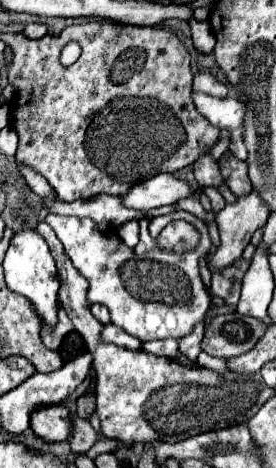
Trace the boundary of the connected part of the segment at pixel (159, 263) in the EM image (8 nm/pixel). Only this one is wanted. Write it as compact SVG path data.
M173 211L153 217L149 227L151 237L157 237L171 221L187 221L199 231L199 243L185 253L169 253L157 247L143 253L143 261L119 239L117 231L109 229L105 223L93 223L89 217L79 219L59 215L47 215L43 221L55 231L75 269L89 281L89 305L105 305L111 313L111 323L129 335L141 341L187 335L197 321L205 319L211 299L201 281L199 259L209 251L211 239L207 225L195 215Z

